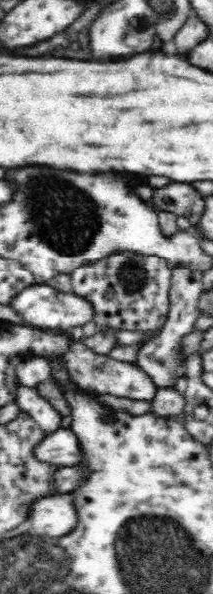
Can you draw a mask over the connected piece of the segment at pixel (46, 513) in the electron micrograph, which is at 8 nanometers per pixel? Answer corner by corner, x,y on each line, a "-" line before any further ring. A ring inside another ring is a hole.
55,493
35,501
26,520
32,525
28,532
52,539
63,537
76,526
78,520
72,495

